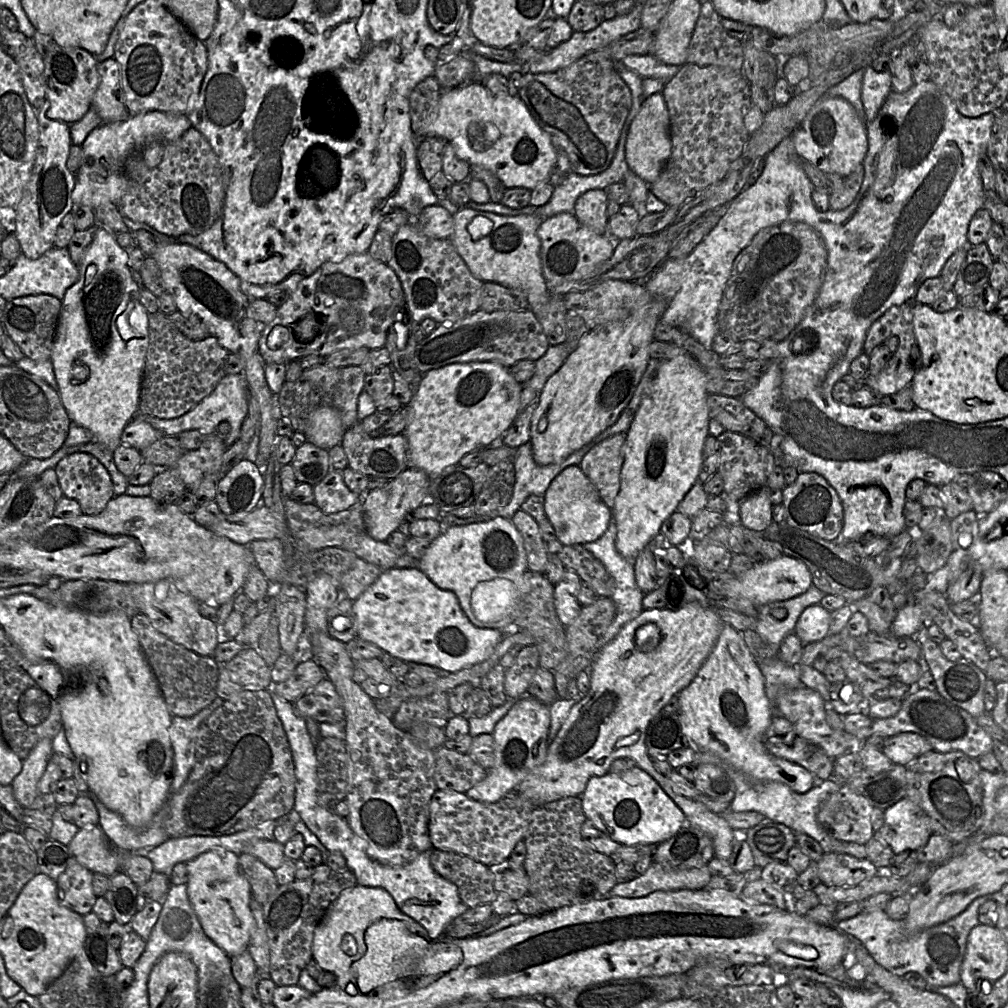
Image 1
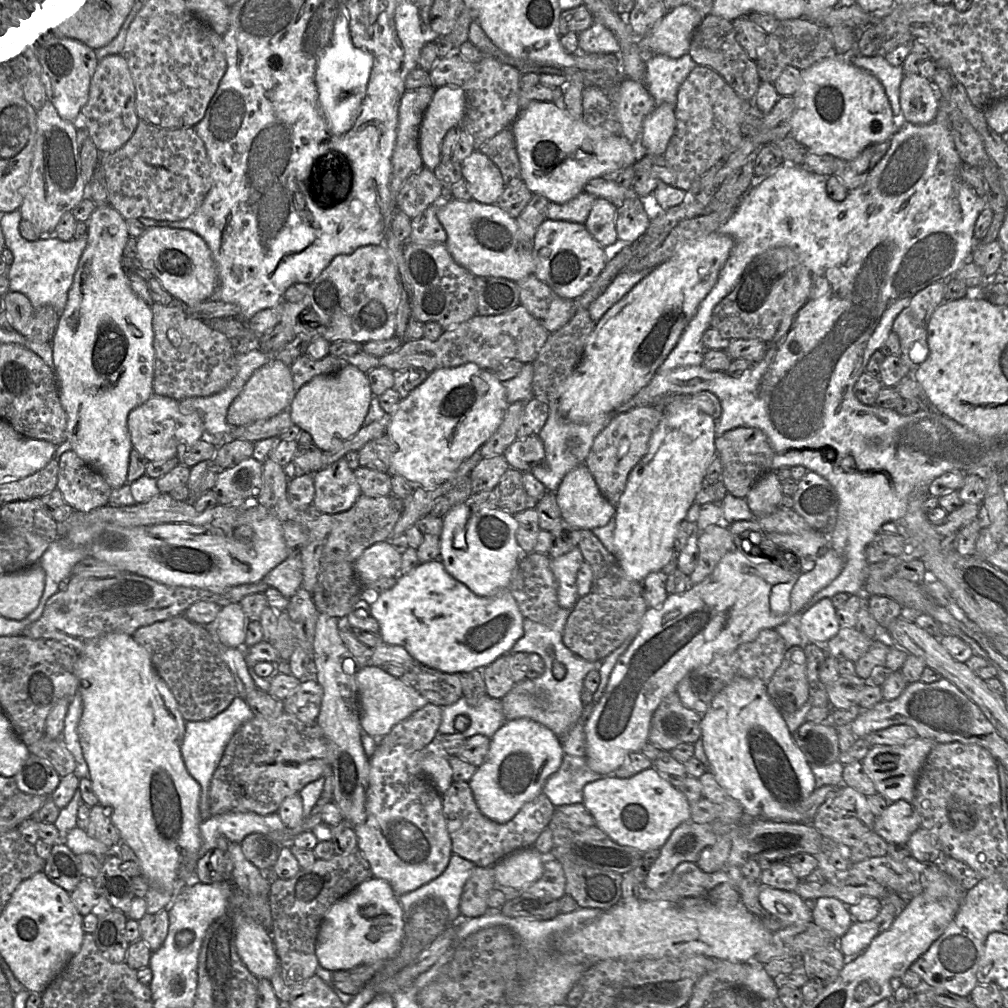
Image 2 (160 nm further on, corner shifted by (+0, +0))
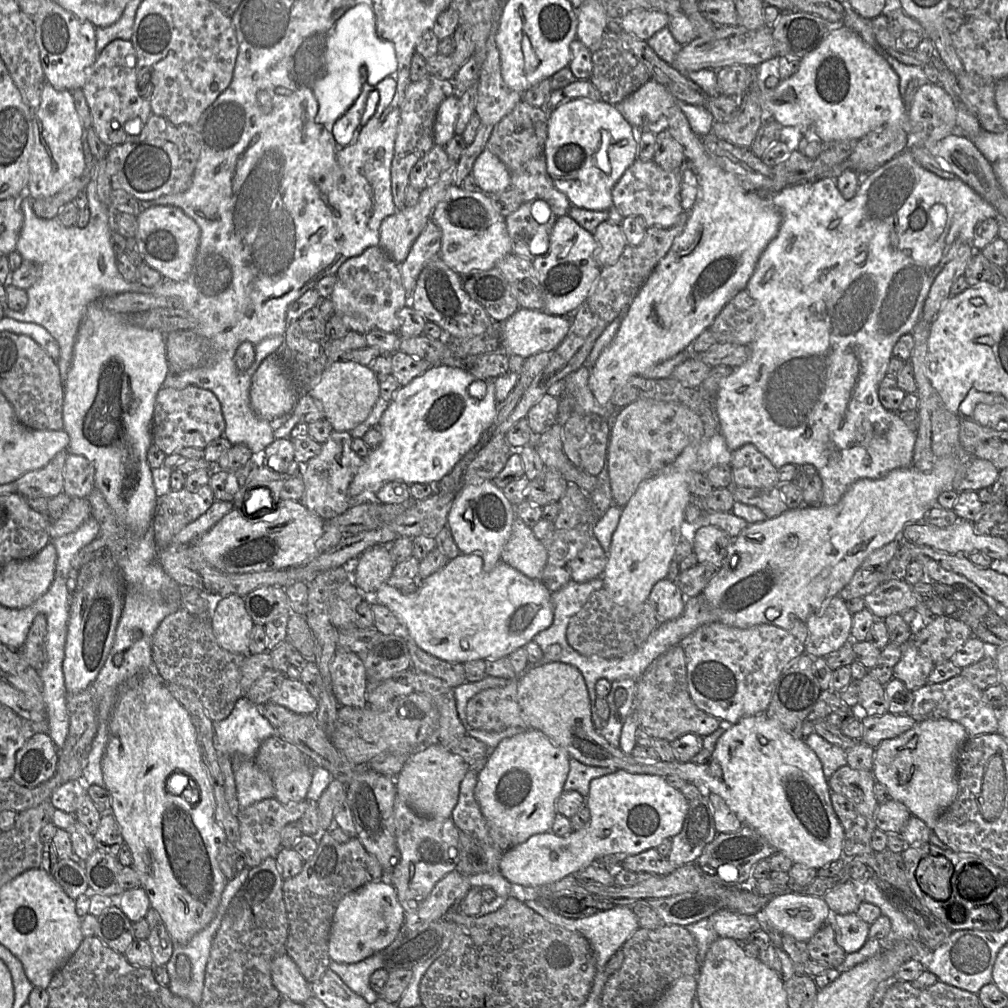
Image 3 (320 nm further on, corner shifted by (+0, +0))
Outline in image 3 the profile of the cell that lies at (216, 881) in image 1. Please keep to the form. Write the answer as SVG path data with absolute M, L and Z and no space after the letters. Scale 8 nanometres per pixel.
M287 953L275 957L272 961L271 978L281 996L294 1003L303 1005L313 996L311 984Z

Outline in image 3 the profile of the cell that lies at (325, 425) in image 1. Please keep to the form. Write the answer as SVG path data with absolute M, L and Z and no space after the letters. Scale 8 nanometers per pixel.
M336 361L331 363L321 374L319 381L307 392L311 397L321 401L324 418L327 419L333 430L349 432L362 423L372 411L379 394L379 381L373 371L365 365L354 361Z

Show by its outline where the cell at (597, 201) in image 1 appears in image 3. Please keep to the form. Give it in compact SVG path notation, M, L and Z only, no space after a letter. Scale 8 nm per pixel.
M610 219L603 221L593 235L597 241L596 260L601 268L615 264L628 245L621 223L615 223Z

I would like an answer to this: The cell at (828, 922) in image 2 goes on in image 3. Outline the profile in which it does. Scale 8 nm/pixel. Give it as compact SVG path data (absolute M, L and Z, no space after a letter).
M832 913L829 921L835 931L835 939L846 954L856 952L869 939L869 924L856 913Z

